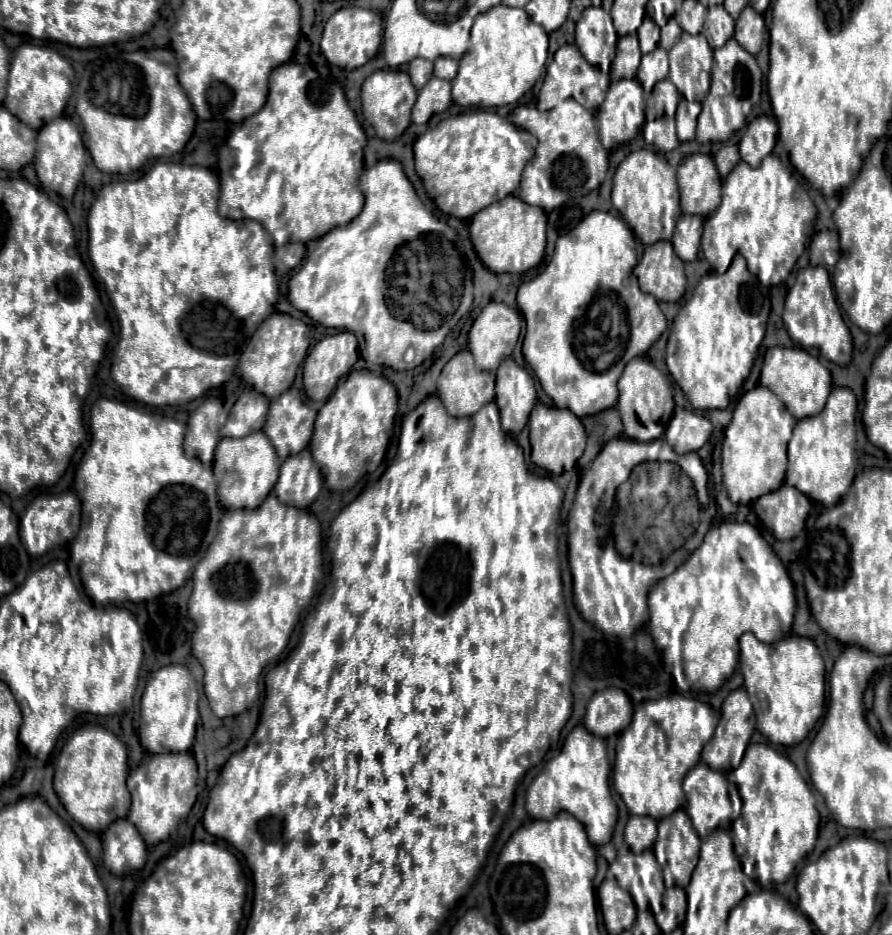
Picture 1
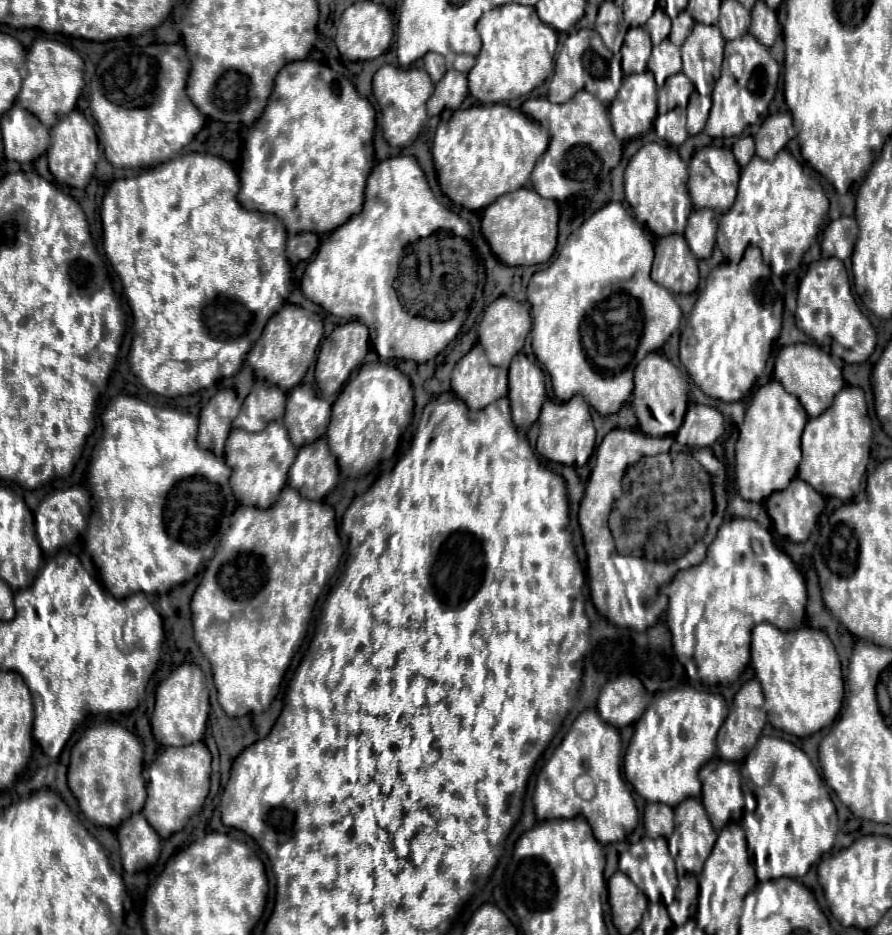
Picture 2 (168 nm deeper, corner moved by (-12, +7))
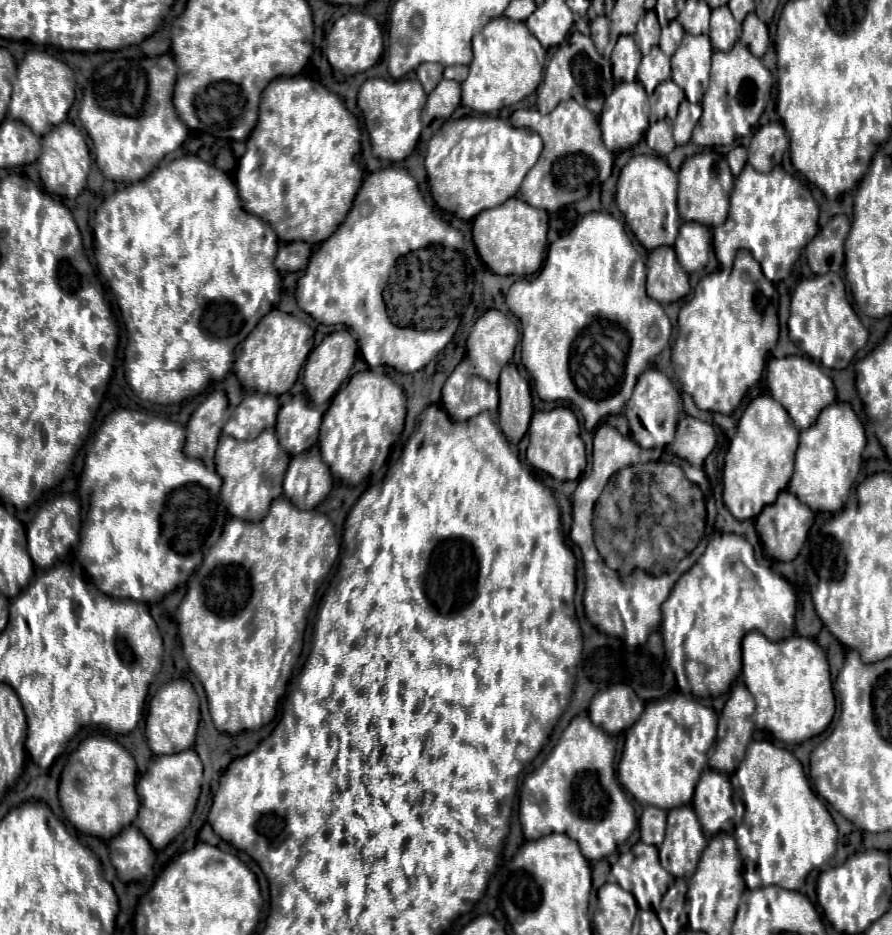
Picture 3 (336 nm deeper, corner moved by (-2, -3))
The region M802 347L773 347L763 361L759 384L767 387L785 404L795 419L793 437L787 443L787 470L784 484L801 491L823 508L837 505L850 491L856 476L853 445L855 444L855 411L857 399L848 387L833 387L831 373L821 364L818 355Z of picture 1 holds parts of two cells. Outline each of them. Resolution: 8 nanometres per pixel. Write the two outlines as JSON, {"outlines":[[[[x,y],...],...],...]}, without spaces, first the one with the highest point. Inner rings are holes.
{"outlines":[[[[795,345],[791,348],[773,347],[762,358],[759,384],[774,393],[798,420],[821,413],[833,388],[831,373],[821,364],[817,354],[814,357],[811,355],[813,353]]],[[[833,387],[827,398],[824,409],[818,415],[802,418],[796,421],[793,428],[793,437],[787,443],[787,470],[785,471],[784,484],[801,491],[812,502],[822,503],[823,508],[831,508],[837,505],[850,491],[853,477],[856,476],[855,457],[853,457],[853,445],[855,444],[855,411],[857,411],[857,399],[853,391],[848,387]]]]}

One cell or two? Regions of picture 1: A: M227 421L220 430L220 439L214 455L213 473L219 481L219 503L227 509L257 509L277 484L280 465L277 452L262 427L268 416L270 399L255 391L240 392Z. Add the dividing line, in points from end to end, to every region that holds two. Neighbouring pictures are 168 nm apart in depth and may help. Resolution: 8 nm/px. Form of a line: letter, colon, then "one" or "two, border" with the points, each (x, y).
A: two, border (261, 430), (250, 432), (244, 436), (225, 436), (222, 438)

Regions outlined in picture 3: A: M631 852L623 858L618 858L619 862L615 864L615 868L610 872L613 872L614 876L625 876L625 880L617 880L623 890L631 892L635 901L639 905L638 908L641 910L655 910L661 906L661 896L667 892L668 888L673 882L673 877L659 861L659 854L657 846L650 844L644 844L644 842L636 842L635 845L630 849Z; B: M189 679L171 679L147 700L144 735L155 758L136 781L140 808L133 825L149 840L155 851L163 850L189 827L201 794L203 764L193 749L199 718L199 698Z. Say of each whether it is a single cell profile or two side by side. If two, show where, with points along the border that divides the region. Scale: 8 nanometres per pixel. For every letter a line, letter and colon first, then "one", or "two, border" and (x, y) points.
A: one
B: two, border (192, 749), (184, 748), (180, 751), (155, 756)

